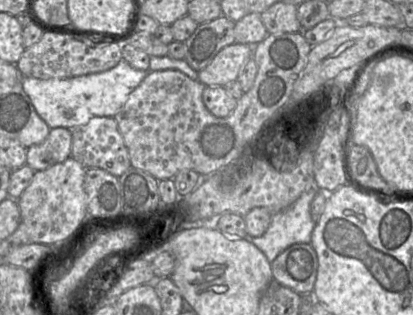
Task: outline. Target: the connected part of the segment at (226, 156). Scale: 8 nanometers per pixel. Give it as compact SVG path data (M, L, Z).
M302 31L268 34L263 41L253 46L253 59L258 67L253 86L238 99L233 112L223 118L214 116L206 108L202 99L206 86L199 80L192 80L174 69L148 71L145 79L131 92L124 106L114 116L128 149L131 166L151 174L157 180L173 179L182 170L194 170L206 177L225 168L262 137L268 120L288 103L294 83L306 66L311 48Z

